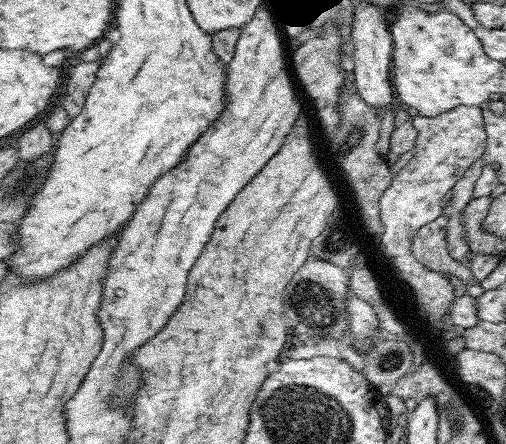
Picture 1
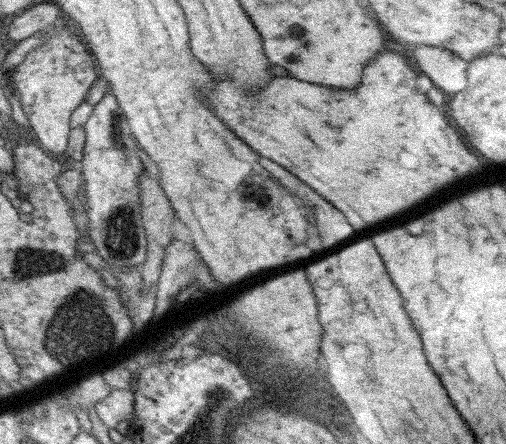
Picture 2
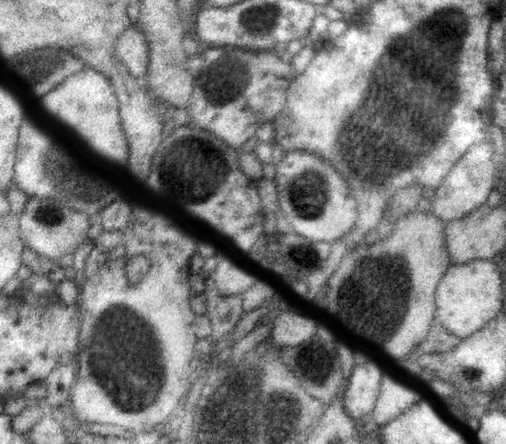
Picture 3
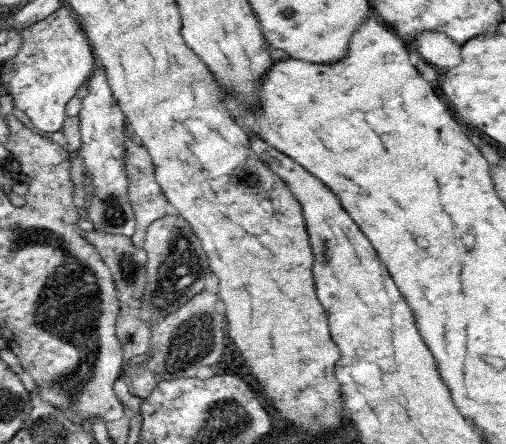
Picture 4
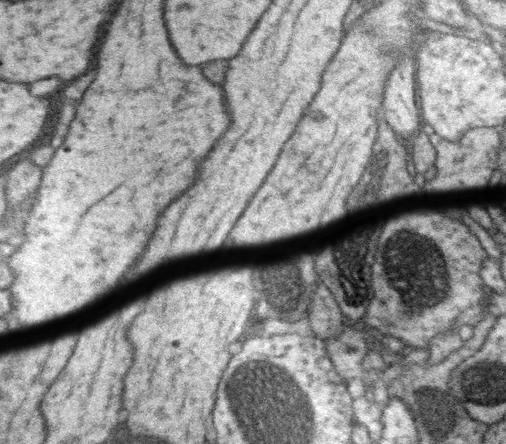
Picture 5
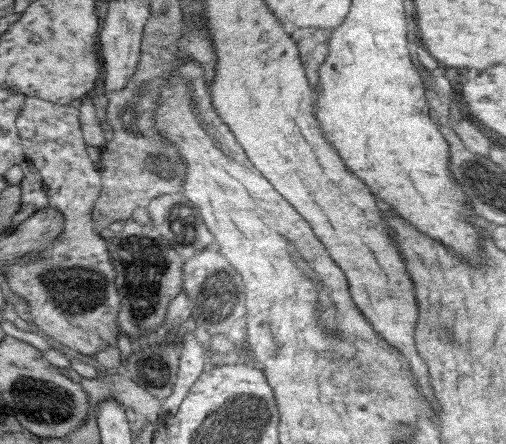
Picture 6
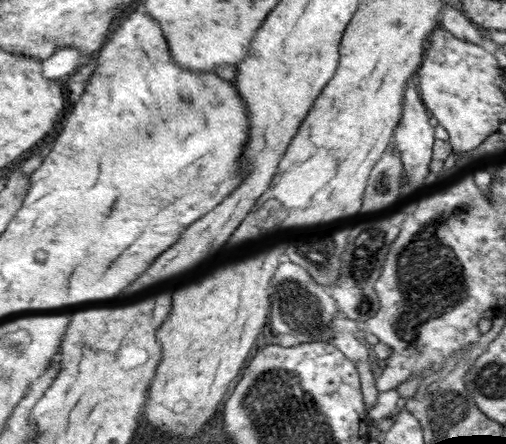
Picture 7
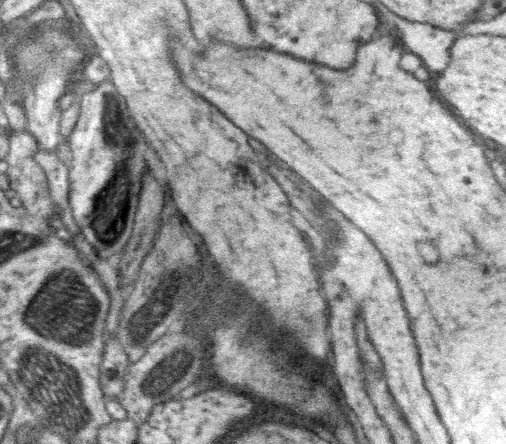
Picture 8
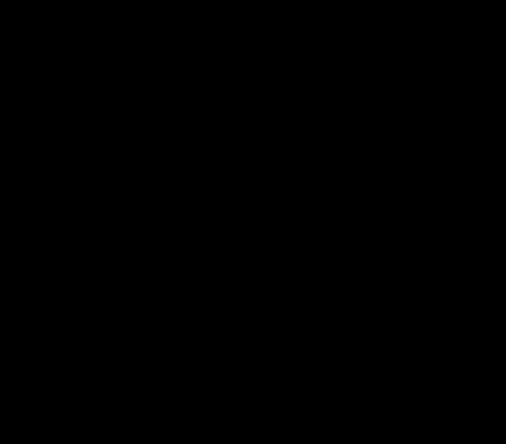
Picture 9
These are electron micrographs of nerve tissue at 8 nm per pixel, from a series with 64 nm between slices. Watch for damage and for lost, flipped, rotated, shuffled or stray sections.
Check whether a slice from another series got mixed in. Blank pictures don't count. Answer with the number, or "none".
3

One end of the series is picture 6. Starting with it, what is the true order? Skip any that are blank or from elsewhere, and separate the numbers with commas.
6, 1, 5, 7, 4, 2, 8

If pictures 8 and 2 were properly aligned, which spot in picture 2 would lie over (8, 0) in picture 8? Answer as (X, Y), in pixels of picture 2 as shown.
(15, 21)

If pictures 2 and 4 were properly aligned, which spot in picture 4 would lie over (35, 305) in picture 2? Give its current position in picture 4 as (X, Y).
(23, 279)

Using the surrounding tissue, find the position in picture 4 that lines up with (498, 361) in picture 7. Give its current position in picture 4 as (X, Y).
(5, 382)

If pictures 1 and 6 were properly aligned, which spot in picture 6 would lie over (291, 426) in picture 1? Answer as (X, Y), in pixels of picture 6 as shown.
(243, 436)

